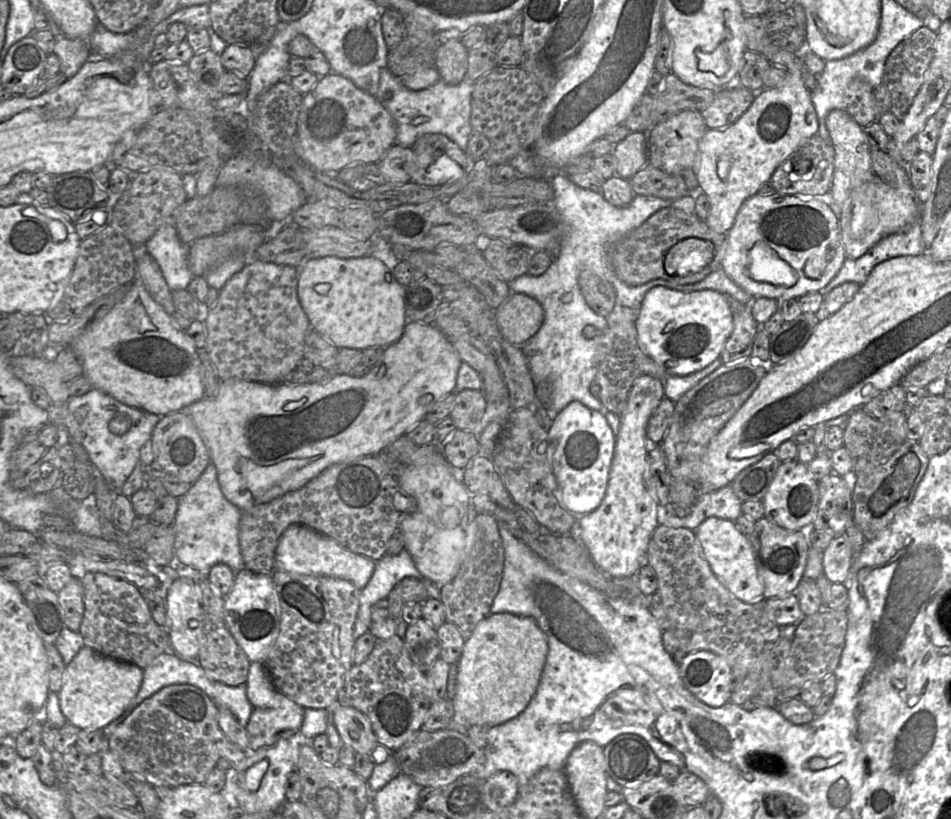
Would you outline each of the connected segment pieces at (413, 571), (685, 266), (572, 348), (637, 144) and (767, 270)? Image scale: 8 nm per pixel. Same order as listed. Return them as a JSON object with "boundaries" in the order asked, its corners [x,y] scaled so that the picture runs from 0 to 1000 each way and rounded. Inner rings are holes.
{"boundaries":[[[[427,670],[414,679],[406,676],[395,685],[388,711],[379,720],[379,737],[371,768],[372,781],[388,770],[393,739],[408,729],[411,720],[427,705],[447,707]]],[[[722,291],[709,299],[698,315],[698,328],[705,337],[722,337],[737,331],[751,314],[747,294]]],[[[589,211],[578,221],[583,243],[580,252],[587,258],[593,283],[590,289],[589,309],[579,325],[569,337],[551,335],[535,344],[538,358],[549,358],[565,366],[571,375],[573,388],[568,403],[549,422],[559,462],[564,470],[576,468],[580,474],[577,501],[581,508],[590,503],[597,493],[608,490],[616,497],[631,503],[637,509],[646,531],[652,525],[653,508],[640,503],[625,485],[619,474],[627,459],[627,427],[630,409],[638,399],[650,394],[669,393],[671,380],[648,371],[638,389],[626,382],[617,371],[608,347],[608,337],[613,330],[625,333],[646,332],[641,317],[642,302],[664,282],[674,276],[687,261],[698,254],[710,254],[723,263],[731,263],[729,239],[712,244],[699,244],[683,239],[668,238],[658,253],[647,253],[639,248],[632,236],[613,231],[605,226],[595,212]],[[617,397],[628,400],[626,413],[617,414],[613,402]]],[[[662,162],[646,178],[645,192],[648,195],[648,214],[661,220],[681,200],[680,162]]],[[[818,234],[800,239],[796,236],[783,244],[764,284],[757,328],[792,364],[839,365],[870,349],[883,331],[889,316],[882,267],[872,250],[855,241],[839,241]]]]}

